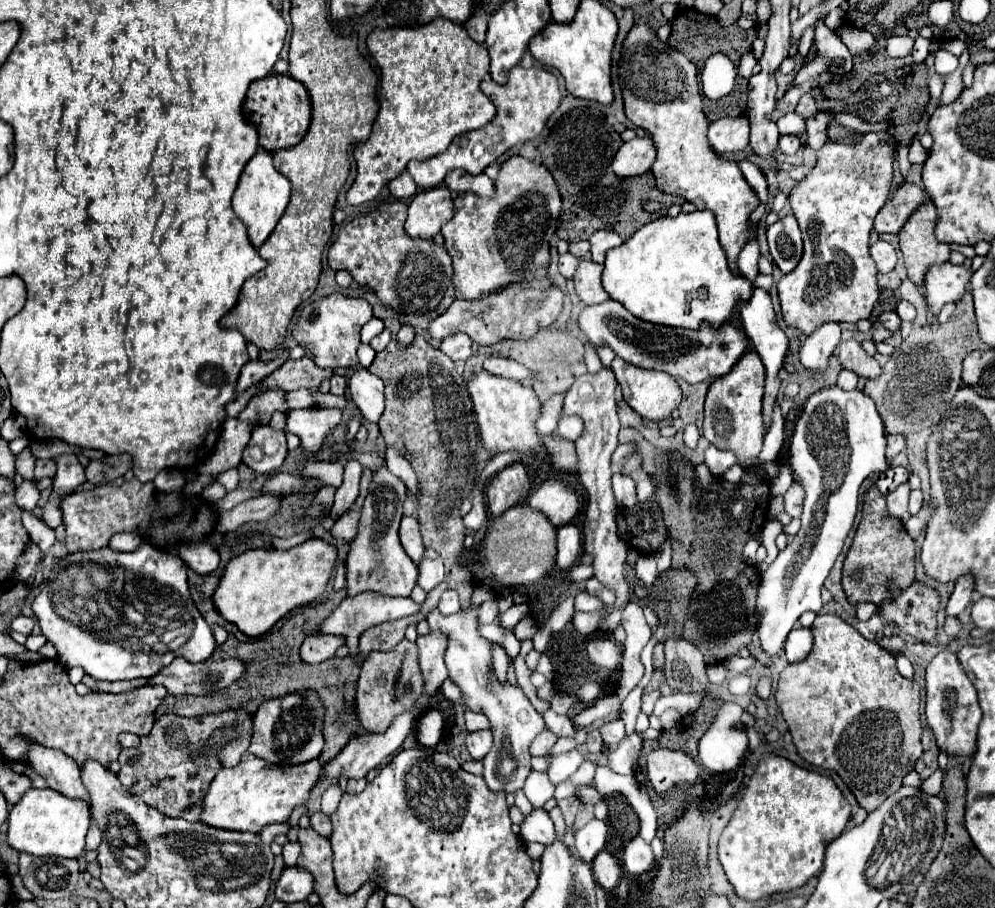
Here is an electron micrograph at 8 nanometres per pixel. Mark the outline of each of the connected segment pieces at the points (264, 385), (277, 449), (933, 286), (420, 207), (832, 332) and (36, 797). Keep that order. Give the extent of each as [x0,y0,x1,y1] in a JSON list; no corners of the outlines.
[[260,359,332,391],[242,425,286,473],[922,263,972,315],[404,187,452,239],[800,323,840,373],[8,789,90,857]]

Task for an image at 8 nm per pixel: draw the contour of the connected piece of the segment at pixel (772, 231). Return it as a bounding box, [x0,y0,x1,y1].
[768,215,802,275]

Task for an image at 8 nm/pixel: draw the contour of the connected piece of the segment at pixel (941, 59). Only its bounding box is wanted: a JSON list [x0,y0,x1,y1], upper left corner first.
[936,51,958,75]

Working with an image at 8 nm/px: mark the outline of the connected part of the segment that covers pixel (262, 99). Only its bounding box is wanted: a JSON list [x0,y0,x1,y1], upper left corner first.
[244,73,312,153]

